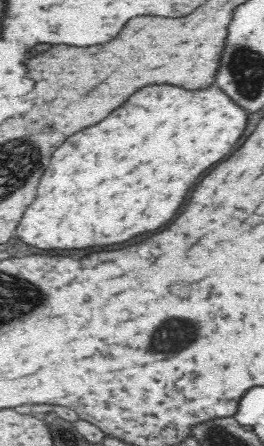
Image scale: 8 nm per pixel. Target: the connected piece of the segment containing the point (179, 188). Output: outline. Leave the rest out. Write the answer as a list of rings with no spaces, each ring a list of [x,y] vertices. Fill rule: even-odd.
[[[171,84],[145,86],[137,90],[125,106],[113,110],[113,114],[99,124],[69,136],[67,142],[57,148],[41,176],[35,202],[19,222],[17,234],[25,244],[41,250],[83,250],[121,244],[133,236],[153,232],[175,218],[187,192],[199,182],[203,172],[231,154],[229,150],[235,148],[245,124],[247,112],[217,86],[205,90],[183,90]]]

